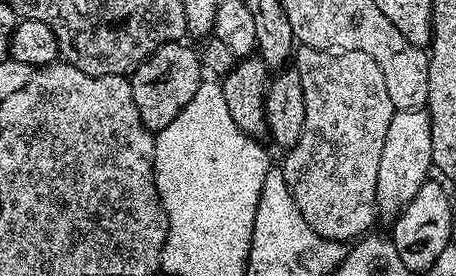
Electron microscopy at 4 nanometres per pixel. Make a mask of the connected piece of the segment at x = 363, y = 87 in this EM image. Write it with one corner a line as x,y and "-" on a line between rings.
300,45
294,53
294,68
300,77
304,96
304,126
295,145
283,154
284,182
288,184
292,198
302,211
306,223
310,223
318,236
341,243
355,242
371,230
368,228
371,227
372,220
377,220
378,217
378,159
382,159
386,131
390,131
390,119
394,112
390,91
386,91
386,80
378,63
374,63
374,59
370,59
370,55
362,51
329,51

